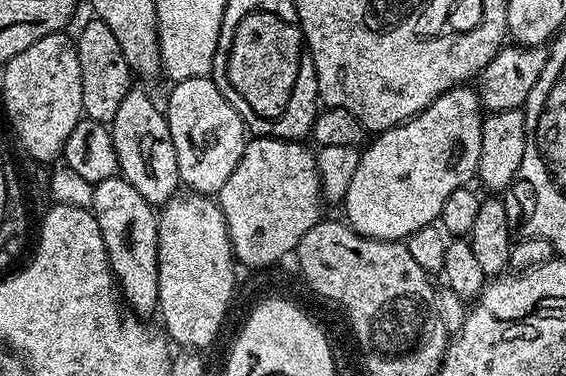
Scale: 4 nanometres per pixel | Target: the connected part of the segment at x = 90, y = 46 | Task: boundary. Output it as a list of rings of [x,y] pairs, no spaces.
[[[89,18],[75,36],[77,53],[79,54],[79,70],[83,86],[82,113],[90,120],[111,122],[115,118],[115,110],[119,110],[119,102],[127,98],[131,87],[131,73],[127,66],[127,58],[123,58],[123,50],[119,50],[119,42],[110,28],[96,18]]]

